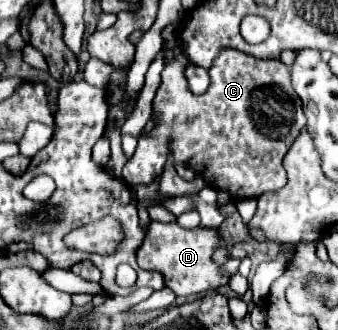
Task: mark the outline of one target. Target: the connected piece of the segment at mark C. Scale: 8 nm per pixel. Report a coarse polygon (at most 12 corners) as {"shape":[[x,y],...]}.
{"shape":[[174,46],[124,180],[162,174],[168,140],[234,200],[280,190],[306,124],[290,68],[226,50],[206,94]]}

